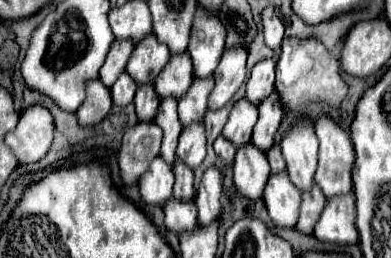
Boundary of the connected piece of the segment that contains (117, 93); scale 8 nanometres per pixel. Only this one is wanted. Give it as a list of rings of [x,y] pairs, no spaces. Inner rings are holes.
[[[123,72],[109,90],[111,90],[113,104],[127,106],[127,104],[133,102],[133,96],[135,96],[135,90],[137,90],[137,82],[127,72]]]

